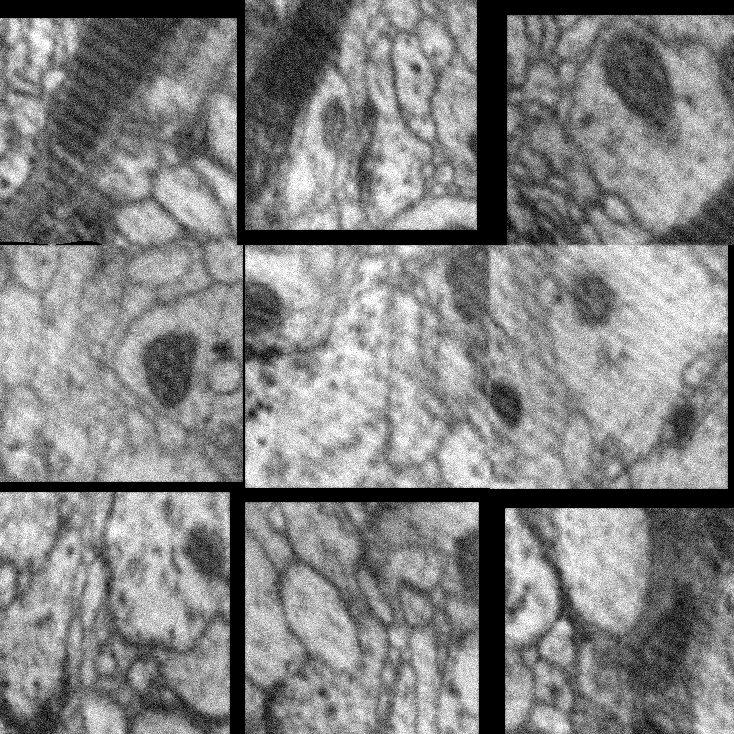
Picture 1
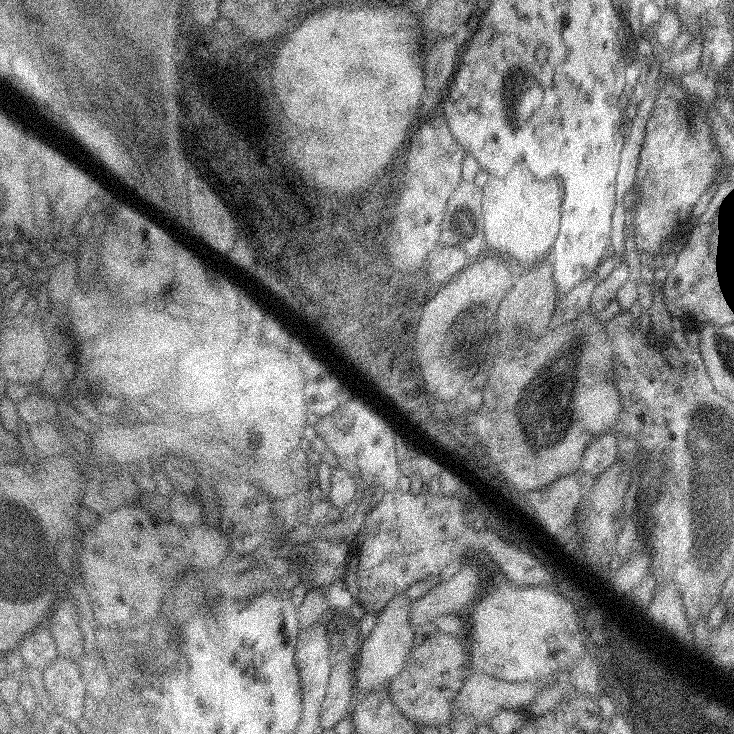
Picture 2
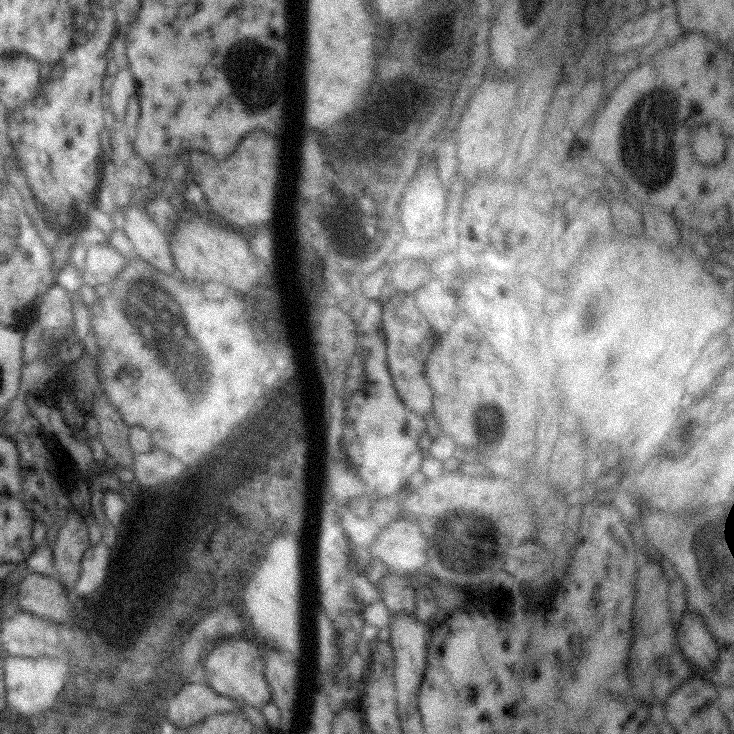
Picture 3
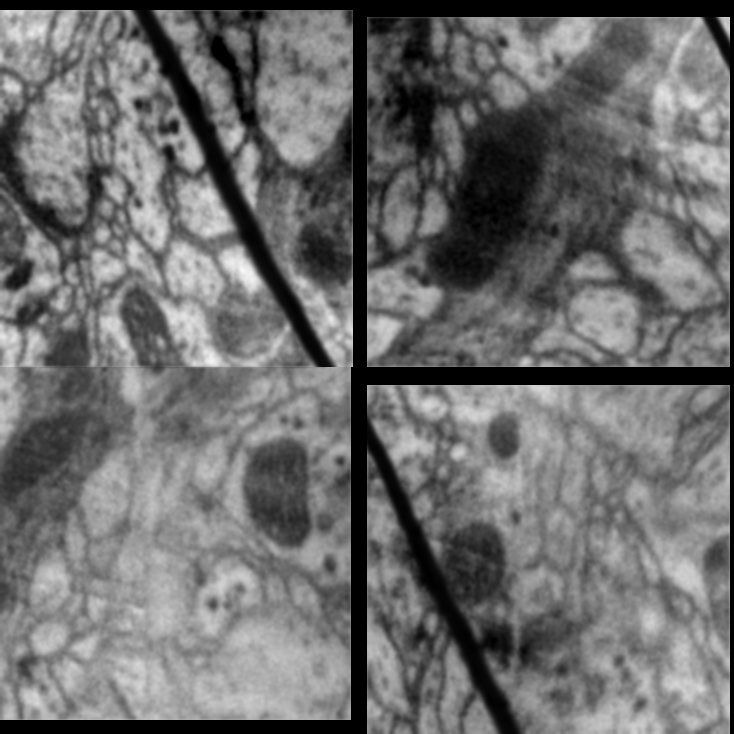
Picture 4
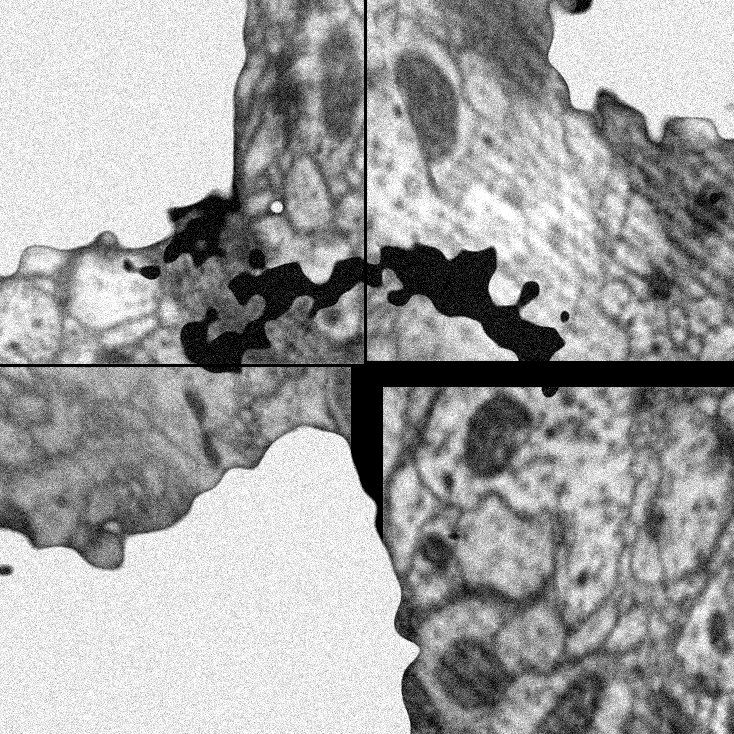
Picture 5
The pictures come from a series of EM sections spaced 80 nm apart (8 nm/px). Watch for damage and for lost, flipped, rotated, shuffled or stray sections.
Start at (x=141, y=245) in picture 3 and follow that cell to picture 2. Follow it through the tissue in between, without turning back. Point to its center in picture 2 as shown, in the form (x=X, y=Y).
(x=579, y=301)

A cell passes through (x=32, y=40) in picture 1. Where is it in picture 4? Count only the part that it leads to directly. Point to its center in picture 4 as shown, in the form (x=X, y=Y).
(x=398, y=200)

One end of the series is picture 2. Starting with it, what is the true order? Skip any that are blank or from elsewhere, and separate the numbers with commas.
2, 5, 4, 3, 1

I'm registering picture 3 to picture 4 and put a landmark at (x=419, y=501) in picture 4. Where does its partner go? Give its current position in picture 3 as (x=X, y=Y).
(x=402, y=494)

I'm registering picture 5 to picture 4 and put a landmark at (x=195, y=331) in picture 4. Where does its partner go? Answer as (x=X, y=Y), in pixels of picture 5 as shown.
(x=530, y=690)

